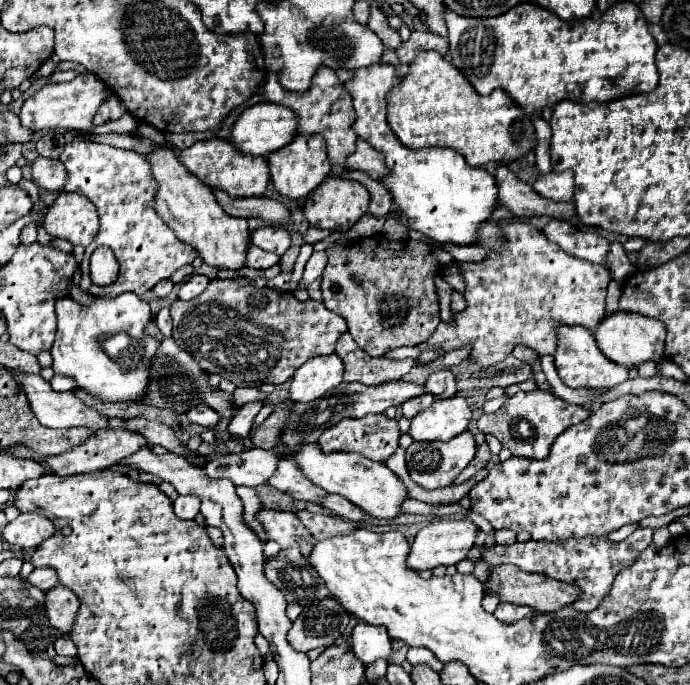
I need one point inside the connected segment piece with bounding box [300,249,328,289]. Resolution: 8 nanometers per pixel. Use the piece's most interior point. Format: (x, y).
(315, 267)

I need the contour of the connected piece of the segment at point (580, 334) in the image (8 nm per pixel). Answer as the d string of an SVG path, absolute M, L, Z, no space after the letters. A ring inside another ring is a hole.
M562 325L556 329L558 345L554 351L554 365L558 375L568 387L616 387L628 379L628 369L612 363L610 359L604 359L602 351L596 347L594 333L586 327L570 327Z

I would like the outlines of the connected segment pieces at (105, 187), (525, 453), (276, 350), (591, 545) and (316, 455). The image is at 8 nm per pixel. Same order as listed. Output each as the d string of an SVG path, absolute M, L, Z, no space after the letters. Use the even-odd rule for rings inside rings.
M74 139L66 143L60 161L66 167L66 183L62 191L76 191L88 197L100 215L100 233L86 247L84 259L80 263L82 281L80 289L92 297L118 297L122 293L142 295L150 291L158 281L168 279L176 269L192 263L196 259L196 251L182 243L176 233L168 227L168 223L156 213L156 179L150 171L150 163L144 155L138 155L128 149L116 149L110 145ZM106 245L114 251L120 263L118 279L108 287L98 287L90 281L90 253L94 247Z
M534 389L528 393L522 393L522 391L516 393L496 413L490 413L490 415L484 413L476 425L478 425L478 431L486 435L494 435L506 449L512 451L512 455L520 455L528 459L546 459L554 439L566 427L576 425L588 417L590 417L590 411L584 409L582 405L572 405L558 399L550 391Z
M214 279L206 287L202 295L192 301L176 299L170 307L174 319L172 337L176 343L192 353L192 357L204 367L208 373L218 373L222 379L232 381L236 387L258 387L262 383L280 385L292 379L294 371L316 355L332 355L338 337L348 331L344 319L324 307L320 301L300 303L292 293L276 291L270 287L256 289L252 285L238 285L234 279Z
M638 527L628 539L620 543L612 543L608 539L570 539L566 543L546 543L546 541L526 541L526 543L514 543L514 545L496 545L494 549L484 549L482 559L498 565L498 563L514 563L516 567L524 571L538 571L546 573L552 579L566 581L572 585L578 585L582 589L582 599L574 603L578 611L592 611L598 607L600 599L610 591L612 579L628 567L644 547L652 543L652 529Z
M318 443L302 445L300 451L292 455L296 465L304 471L312 483L320 485L328 493L344 495L350 503L360 507L364 513L376 519L396 519L402 515L402 503L408 499L406 485L398 479L396 473L392 473L384 463L370 461L358 453L322 453Z

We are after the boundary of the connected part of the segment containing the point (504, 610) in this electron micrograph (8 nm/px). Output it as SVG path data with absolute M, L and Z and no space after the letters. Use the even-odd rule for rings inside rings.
M500 603L500 605L496 607L496 611L494 611L496 619L500 619L500 621L504 621L504 623L512 623L512 621L522 619L522 617L528 617L528 615L532 615L532 613L534 613L534 611L532 611L530 607L516 607L516 605L512 605L512 603Z

